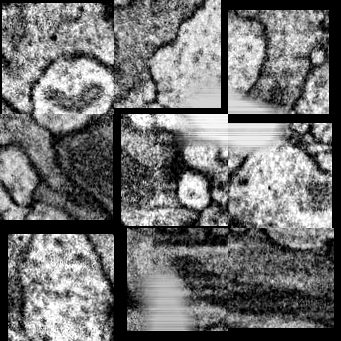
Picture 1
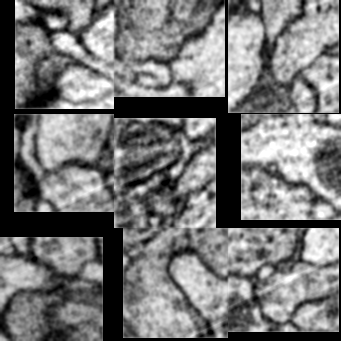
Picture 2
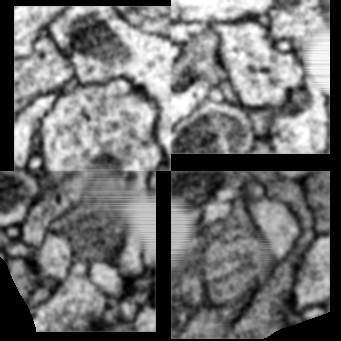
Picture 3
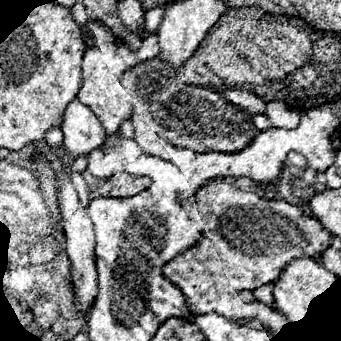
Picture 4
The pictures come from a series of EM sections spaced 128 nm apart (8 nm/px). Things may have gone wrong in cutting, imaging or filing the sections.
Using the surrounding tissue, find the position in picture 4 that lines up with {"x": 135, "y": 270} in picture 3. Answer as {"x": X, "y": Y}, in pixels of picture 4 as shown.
{"x": 312, "y": 118}

